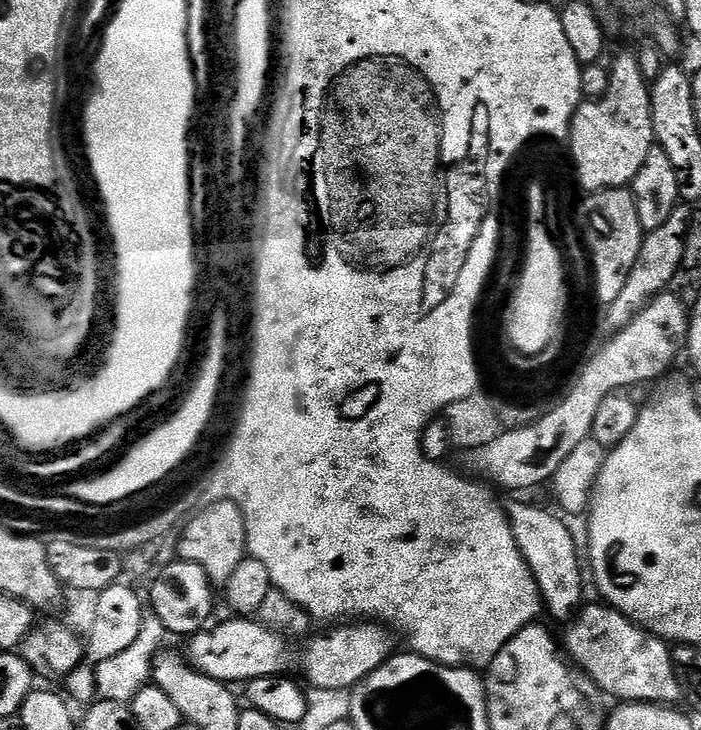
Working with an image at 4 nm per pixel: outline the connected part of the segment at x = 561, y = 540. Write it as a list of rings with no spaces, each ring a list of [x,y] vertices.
[[[512,498],[512,501],[506,504],[508,521],[510,530],[514,534],[514,542],[518,542],[518,550],[522,554],[526,566],[530,566],[532,577],[538,582],[543,611],[549,612],[556,620],[571,621],[574,613],[586,600],[584,599],[584,576],[580,573],[581,549],[580,552],[576,549],[576,540],[572,537],[571,530],[554,513],[547,512],[546,509],[539,508],[536,504],[523,504],[520,500],[523,499]]]

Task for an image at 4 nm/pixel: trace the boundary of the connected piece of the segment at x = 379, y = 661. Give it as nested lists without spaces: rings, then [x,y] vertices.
[[[348,622],[333,628],[336,629],[329,636],[313,635],[304,648],[304,676],[312,688],[351,690],[363,684],[371,672],[381,668],[393,655],[393,633],[379,622]]]

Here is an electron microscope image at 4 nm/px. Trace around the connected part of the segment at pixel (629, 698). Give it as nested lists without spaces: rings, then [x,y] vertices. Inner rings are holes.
[[[598,602],[590,604],[585,605],[568,626],[564,646],[573,663],[616,702],[679,705],[682,693],[674,674],[672,648],[659,636],[639,628],[616,608]]]

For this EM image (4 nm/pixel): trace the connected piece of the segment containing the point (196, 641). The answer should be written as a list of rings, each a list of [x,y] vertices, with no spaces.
[[[231,618],[225,624],[209,627],[203,632],[197,632],[195,636],[187,641],[188,652],[186,659],[193,668],[198,669],[202,674],[206,674],[215,680],[222,680],[225,684],[235,685],[235,680],[247,682],[257,680],[263,676],[278,676],[289,671],[292,664],[292,652],[288,649],[289,641],[273,628],[268,628],[255,618]]]

